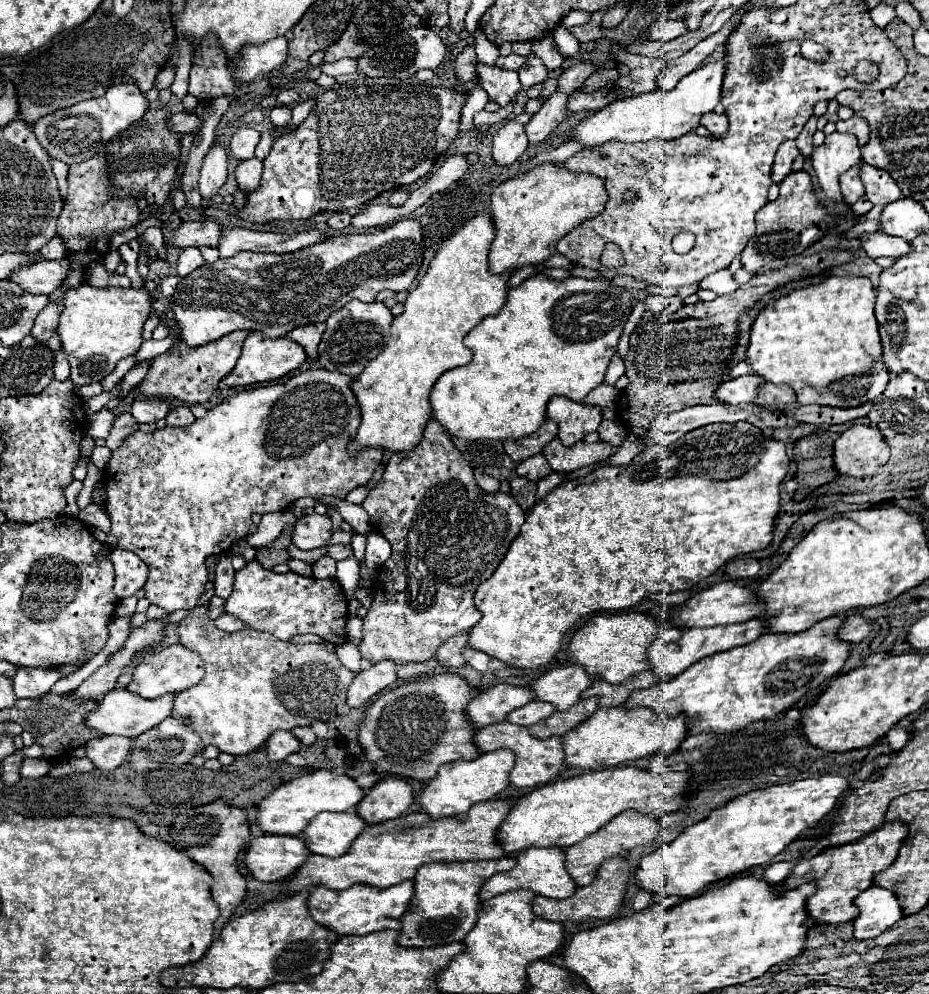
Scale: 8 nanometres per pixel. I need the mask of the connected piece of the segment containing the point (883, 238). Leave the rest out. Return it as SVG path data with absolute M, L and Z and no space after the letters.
M864 233L862 237L858 237L860 247L868 253L868 257L876 259L876 257L902 257L902 253L908 253L910 243L902 241L900 237L888 235L888 233Z

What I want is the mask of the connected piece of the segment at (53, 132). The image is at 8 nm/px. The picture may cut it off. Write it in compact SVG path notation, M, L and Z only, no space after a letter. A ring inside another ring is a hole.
M132 83L112 85L102 97L82 101L78 105L72 105L70 109L58 109L42 117L38 123L34 123L34 131L38 141L44 145L44 149L50 153L52 159L74 165L94 157L98 151L104 149L110 137L114 137L118 131L128 129L132 123L140 121L146 111L148 111L148 99L144 93L140 93L136 85Z

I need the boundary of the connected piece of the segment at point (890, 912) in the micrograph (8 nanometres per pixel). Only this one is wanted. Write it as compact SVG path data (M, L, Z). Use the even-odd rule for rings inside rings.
M874 885L862 891L854 899L854 905L858 907L858 917L854 919L854 939L858 941L878 937L904 917L894 893Z

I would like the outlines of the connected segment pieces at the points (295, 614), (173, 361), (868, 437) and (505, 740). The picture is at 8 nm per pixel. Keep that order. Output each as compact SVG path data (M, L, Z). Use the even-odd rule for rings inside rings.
M258 561L248 563L234 575L232 595L224 605L226 613L236 615L256 631L272 633L276 639L290 639L300 633L314 633L324 641L342 645L346 641L346 619L348 603L344 591L336 579L316 579L302 577L298 573L272 573L264 569Z
M234 331L230 335L224 335L212 343L198 347L198 349L190 349L190 347L178 343L168 353L162 353L156 359L152 359L148 375L138 385L138 389L144 395L152 395L152 397L176 397L176 399L192 403L192 405L206 403L210 399L212 391L216 389L218 381L234 369L246 337L248 337L248 331Z
M852 425L834 443L836 471L852 477L874 475L890 459L890 447L878 427Z
M500 721L494 725L486 725L476 729L474 733L474 745L482 751L494 751L494 749L510 749L516 757L516 763L510 771L510 783L520 787L520 789L534 789L540 787L552 779L556 779L556 775L560 773L560 769L564 767L564 753L562 753L562 745L560 745L560 737L548 737L544 741L534 739L528 735L528 729L522 725L514 725L508 721Z

